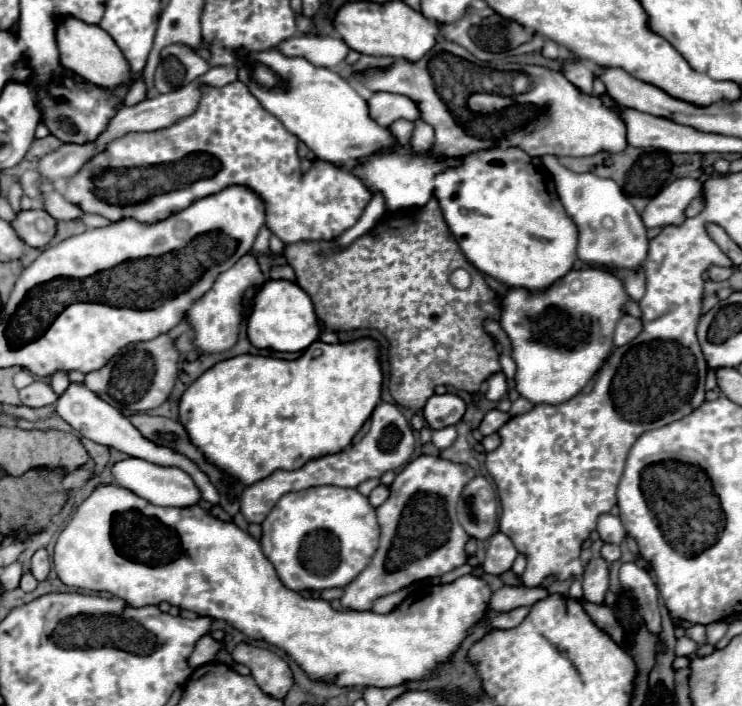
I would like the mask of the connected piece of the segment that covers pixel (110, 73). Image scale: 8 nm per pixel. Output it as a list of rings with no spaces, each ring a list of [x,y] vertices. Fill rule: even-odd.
[[[67,16],[57,22],[55,40],[59,48],[59,64],[81,78],[87,78],[87,82],[107,88],[115,88],[117,84],[129,82],[131,70],[127,70],[127,62],[123,62],[119,46],[115,46],[115,42],[111,42],[111,36],[97,24],[87,24],[83,20]]]

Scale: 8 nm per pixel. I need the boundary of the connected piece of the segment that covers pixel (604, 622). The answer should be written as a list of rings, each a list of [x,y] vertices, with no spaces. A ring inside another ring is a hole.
[[[581,600],[581,606],[589,614],[589,618],[593,620],[595,626],[599,626],[605,634],[609,634],[613,642],[623,646],[623,628],[613,618],[613,610],[609,606],[605,606],[605,604],[603,606],[595,606],[595,604],[587,602],[587,600]]]

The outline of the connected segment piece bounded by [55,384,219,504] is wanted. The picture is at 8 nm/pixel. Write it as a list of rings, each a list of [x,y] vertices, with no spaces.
[[[71,384],[67,388],[67,392],[57,400],[55,404],[57,408],[57,414],[67,422],[71,424],[81,436],[97,442],[97,444],[103,444],[103,446],[109,446],[109,448],[115,448],[119,452],[125,452],[129,456],[135,456],[135,458],[143,458],[147,462],[153,462],[153,464],[159,464],[159,466],[175,466],[175,468],[181,468],[183,472],[187,472],[195,486],[199,488],[201,492],[201,498],[209,504],[219,504],[219,492],[215,490],[215,486],[211,484],[211,480],[207,478],[207,474],[193,462],[189,460],[187,456],[183,456],[181,452],[177,450],[171,450],[167,446],[159,446],[151,440],[147,440],[119,410],[115,410],[111,404],[103,402],[97,394],[91,394],[91,390],[87,390],[83,384]]]

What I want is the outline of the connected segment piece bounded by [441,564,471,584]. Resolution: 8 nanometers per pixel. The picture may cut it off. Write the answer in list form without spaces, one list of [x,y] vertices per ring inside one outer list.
[[[463,564],[463,566],[459,566],[459,568],[451,570],[451,572],[447,572],[445,576],[441,576],[441,584],[449,584],[449,582],[453,582],[453,580],[465,576],[465,574],[471,574],[471,566],[469,566],[469,564]]]

